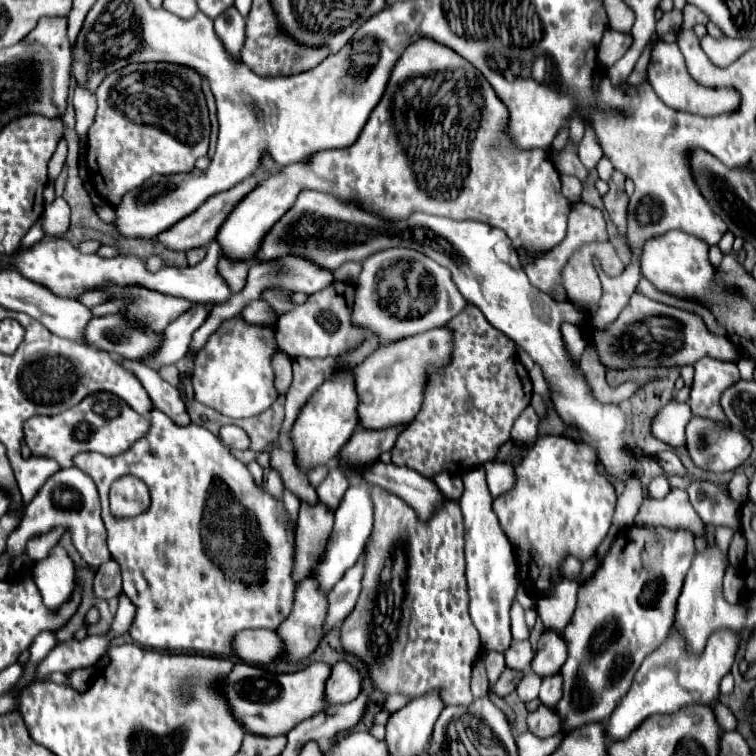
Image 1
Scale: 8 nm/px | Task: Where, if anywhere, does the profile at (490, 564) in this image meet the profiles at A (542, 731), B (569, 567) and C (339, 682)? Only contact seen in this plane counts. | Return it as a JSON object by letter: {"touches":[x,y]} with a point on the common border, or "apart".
{"A":"apart","B":"apart","C":"apart"}

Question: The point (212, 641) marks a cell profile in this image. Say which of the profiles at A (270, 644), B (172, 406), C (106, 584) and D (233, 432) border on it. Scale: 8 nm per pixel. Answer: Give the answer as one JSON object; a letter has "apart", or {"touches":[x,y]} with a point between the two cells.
{"A":{"touches":[245,629]},"B":{"touches":[170,418]},"C":{"touches":[120,573]},"D":{"touches":[224,443]}}

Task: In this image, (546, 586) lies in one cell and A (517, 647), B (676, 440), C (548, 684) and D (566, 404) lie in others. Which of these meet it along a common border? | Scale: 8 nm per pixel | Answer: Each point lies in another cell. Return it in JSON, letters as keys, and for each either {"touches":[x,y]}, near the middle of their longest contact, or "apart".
{"A":"apart","B":"apart","C":"apart","D":{"touches":[593,448]}}

